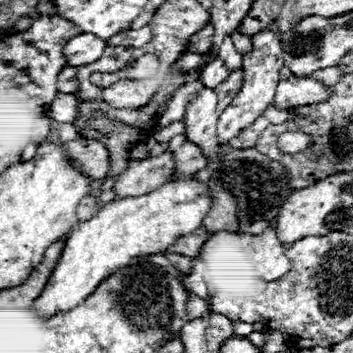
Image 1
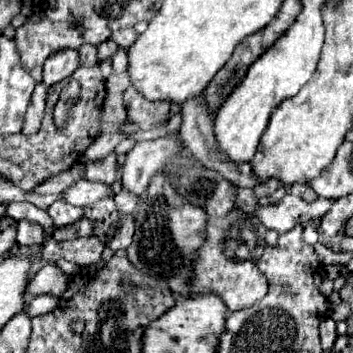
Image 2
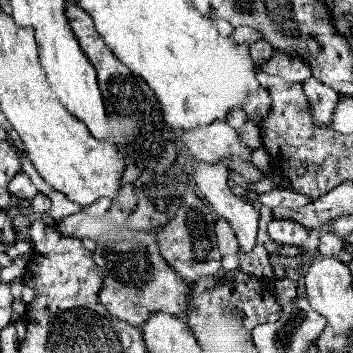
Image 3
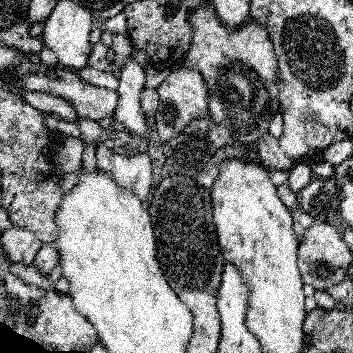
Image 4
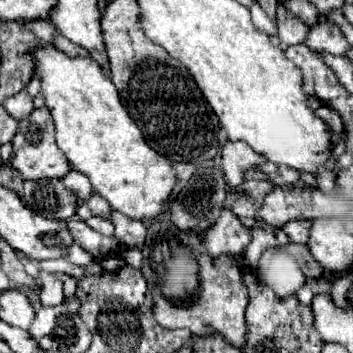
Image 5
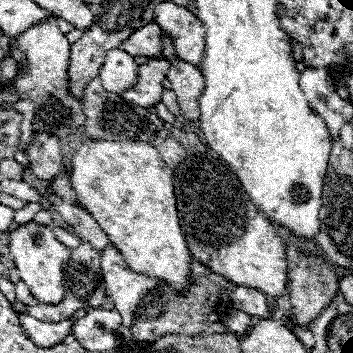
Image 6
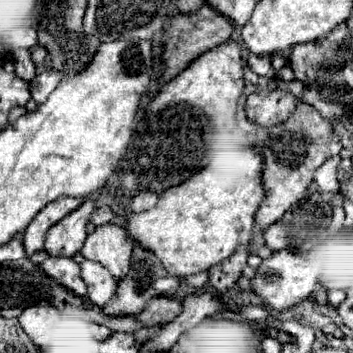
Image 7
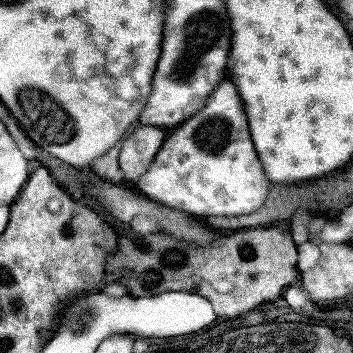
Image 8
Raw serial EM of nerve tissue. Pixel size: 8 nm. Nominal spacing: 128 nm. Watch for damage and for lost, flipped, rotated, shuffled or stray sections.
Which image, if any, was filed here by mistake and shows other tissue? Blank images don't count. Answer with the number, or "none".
8

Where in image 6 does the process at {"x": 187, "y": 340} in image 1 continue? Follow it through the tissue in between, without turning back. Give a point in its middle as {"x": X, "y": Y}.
{"x": 42, "y": 153}

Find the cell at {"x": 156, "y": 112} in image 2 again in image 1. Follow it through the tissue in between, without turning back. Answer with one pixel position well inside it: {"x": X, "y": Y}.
{"x": 92, "y": 156}

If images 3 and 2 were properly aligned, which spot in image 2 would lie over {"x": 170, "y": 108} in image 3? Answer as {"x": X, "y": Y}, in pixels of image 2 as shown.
{"x": 176, "y": 100}

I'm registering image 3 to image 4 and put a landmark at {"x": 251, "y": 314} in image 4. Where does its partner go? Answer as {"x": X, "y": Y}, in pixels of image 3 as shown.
{"x": 58, "y": 77}

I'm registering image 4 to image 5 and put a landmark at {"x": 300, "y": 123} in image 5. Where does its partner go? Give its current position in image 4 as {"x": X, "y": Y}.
{"x": 59, "y": 170}

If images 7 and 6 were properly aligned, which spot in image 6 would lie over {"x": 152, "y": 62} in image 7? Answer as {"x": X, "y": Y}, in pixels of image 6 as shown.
{"x": 288, "y": 208}

